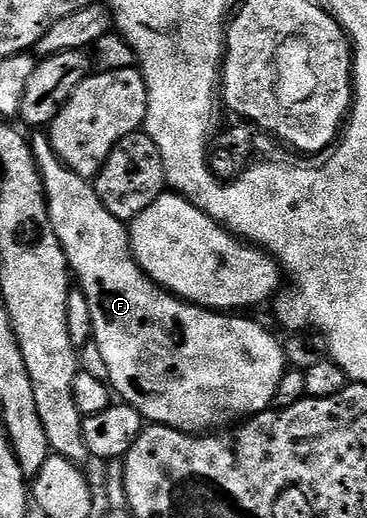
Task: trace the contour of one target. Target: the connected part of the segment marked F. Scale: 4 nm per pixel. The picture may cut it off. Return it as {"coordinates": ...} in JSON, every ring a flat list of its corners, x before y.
{"coordinates":[[38,132,33,135,32,145,38,171,42,174,42,188,46,194,46,204,48,206,48,216,52,220,52,228,60,240,60,244,66,253,66,264,70,267,71,275,76,279,82,295,88,300,88,308,92,308,92,328,94,329,94,341,100,348,104,356,104,364,108,364,108,382,112,387,113,393,118,394,125,405,136,408,140,411,143,419,147,423,157,424,159,426,171,426,177,430,183,430,186,434,204,434,207,432,218,432,239,420,249,420,255,414,263,414,265,410,274,406,274,397,276,388,280,388,280,380,287,372,286,357,282,351,282,342,274,339,264,327,252,319,250,316,235,316,230,312,219,312,216,310,205,310,203,306,194,306,174,294,169,294,167,290,155,284,148,275,140,268,138,261,134,259,134,253,130,251,130,231,127,223,121,222,104,204,100,204,100,196,95,192,93,185,87,179,76,176,62,163,56,156,52,148,49,137,45,133]]}

